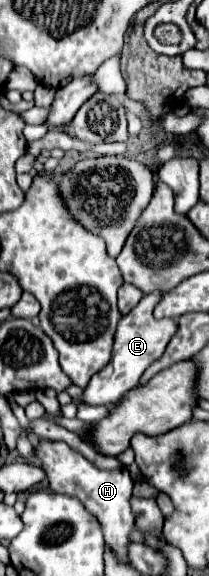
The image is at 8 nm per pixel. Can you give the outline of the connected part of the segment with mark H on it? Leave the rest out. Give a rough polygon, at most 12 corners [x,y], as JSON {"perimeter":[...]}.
{"perimeter":[[40,440],[52,492],[78,498],[124,560],[134,530],[126,468],[100,470]]}

